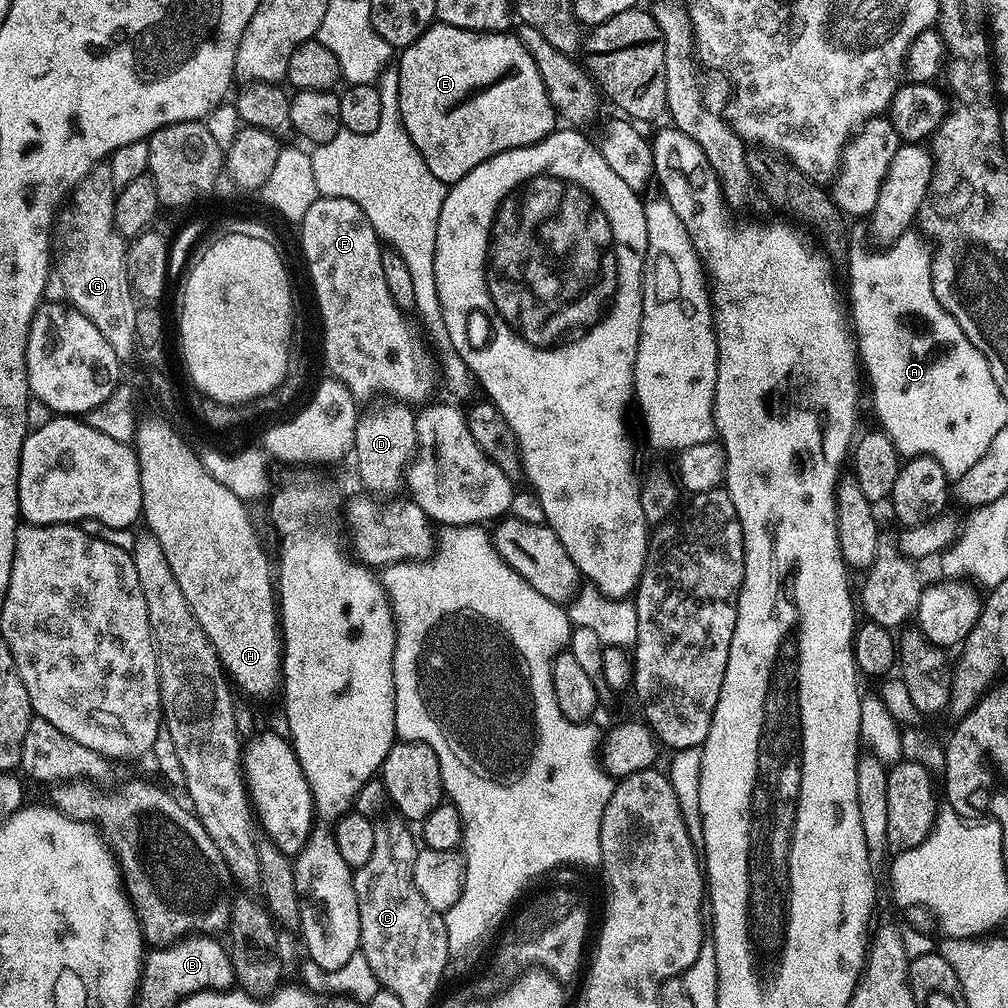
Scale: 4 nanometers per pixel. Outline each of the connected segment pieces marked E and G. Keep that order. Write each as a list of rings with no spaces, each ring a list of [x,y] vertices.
[[[436,22],[432,27],[427,28],[409,48],[403,49],[399,56],[400,61],[395,65],[398,70],[398,110],[402,122],[406,126],[406,134],[410,134],[410,142],[414,142],[414,146],[418,146],[422,158],[426,158],[426,166],[430,166],[430,174],[434,174],[434,178],[438,178],[446,185],[457,184],[459,180],[466,178],[466,174],[470,174],[470,170],[474,170],[474,166],[486,162],[491,156],[497,156],[506,150],[525,148],[540,140],[545,140],[557,127],[556,109],[553,108],[548,97],[548,88],[542,82],[542,74],[538,74],[538,66],[534,64],[530,50],[526,50],[519,35],[513,34],[511,31],[471,32],[462,30],[458,26],[446,26]]]
[[[104,162],[97,164],[61,207],[50,244],[54,249],[54,269],[65,282],[64,295],[71,307],[90,318],[90,322],[98,326],[102,338],[110,342],[117,358],[128,362],[132,351],[138,348],[136,300],[128,284],[126,240],[116,228],[117,191],[109,165]]]

